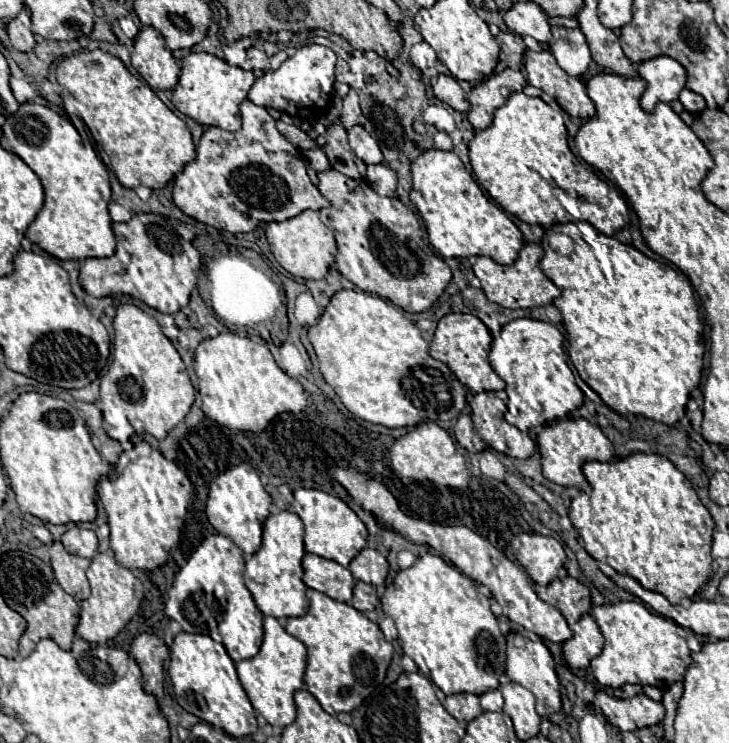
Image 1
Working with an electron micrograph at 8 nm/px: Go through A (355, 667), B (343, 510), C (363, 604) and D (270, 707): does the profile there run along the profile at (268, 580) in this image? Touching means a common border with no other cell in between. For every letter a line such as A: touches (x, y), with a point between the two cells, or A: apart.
A: touches (308, 605)
B: touches (303, 533)
C: apart
D: touches (272, 616)

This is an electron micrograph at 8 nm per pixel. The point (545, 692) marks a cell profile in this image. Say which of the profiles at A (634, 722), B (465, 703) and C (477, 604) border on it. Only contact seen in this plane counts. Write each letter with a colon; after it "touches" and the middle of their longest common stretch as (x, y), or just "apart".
A: apart
B: apart
C: touches (505, 654)

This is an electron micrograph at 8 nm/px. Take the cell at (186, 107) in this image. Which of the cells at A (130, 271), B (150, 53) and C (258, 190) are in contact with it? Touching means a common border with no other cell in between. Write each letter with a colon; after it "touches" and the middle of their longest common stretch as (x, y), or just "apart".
A: apart
B: touches (178, 75)
C: touches (229, 130)

